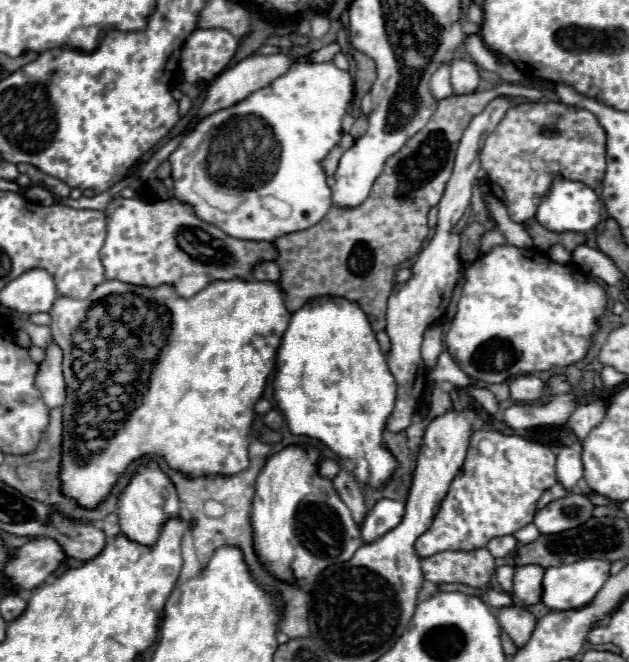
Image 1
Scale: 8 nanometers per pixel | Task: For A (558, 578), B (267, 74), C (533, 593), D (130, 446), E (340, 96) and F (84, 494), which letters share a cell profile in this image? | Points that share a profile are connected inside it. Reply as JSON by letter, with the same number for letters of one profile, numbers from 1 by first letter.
{"A":1,"B":2,"C":3,"D":4,"E":5,"F":4}

